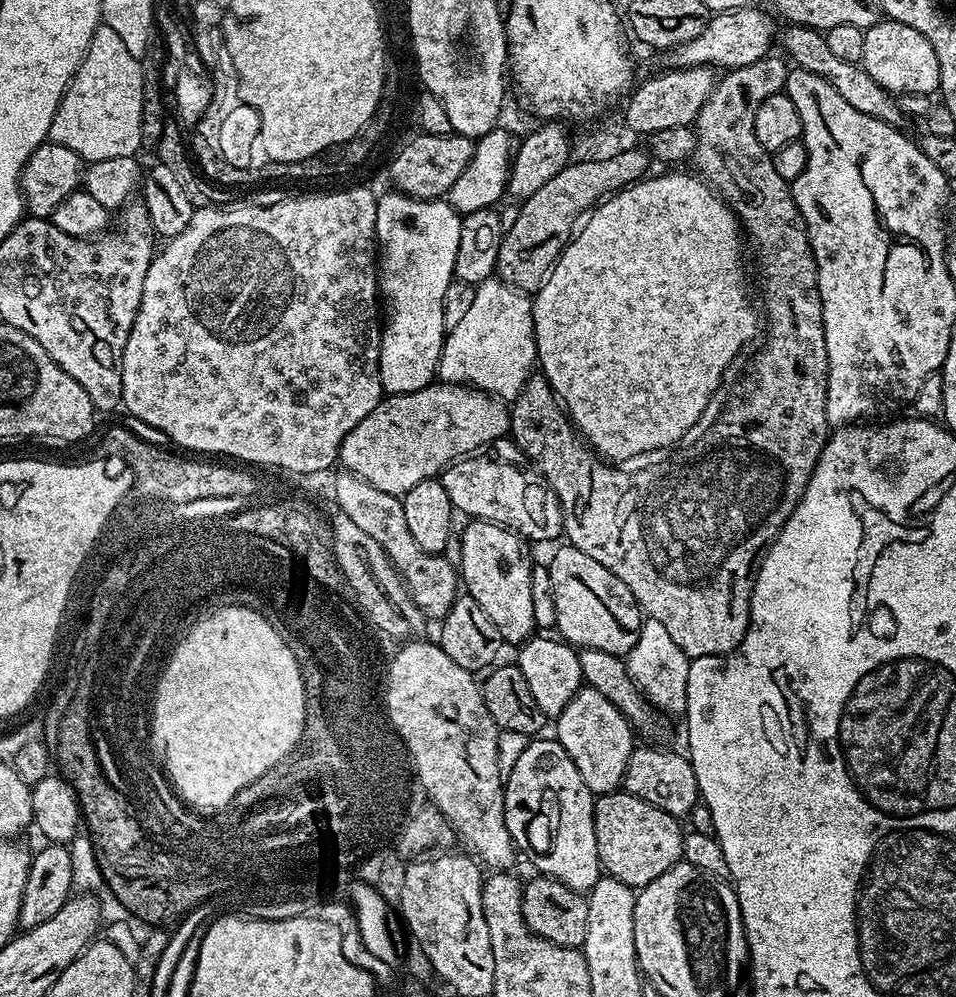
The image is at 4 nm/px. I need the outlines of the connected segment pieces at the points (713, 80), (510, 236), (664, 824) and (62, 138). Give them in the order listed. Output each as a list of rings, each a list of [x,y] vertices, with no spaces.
[[[711,67],[668,68],[663,71],[641,84],[639,81],[627,97],[628,105],[623,105],[626,122],[639,134],[695,125],[696,116],[718,83],[717,73]]]
[[[637,146],[606,161],[566,165],[561,172],[554,174],[554,178],[550,178],[550,182],[546,182],[546,186],[542,186],[542,190],[530,194],[519,205],[520,213],[513,218],[512,224],[510,220],[500,243],[495,275],[503,284],[517,288],[519,292],[539,292],[556,265],[557,258],[577,231],[581,217],[621,188],[643,181],[650,172],[648,162],[649,149]]]
[[[623,790],[607,792],[595,801],[595,806],[594,834],[598,842],[598,858],[607,875],[639,890],[681,863],[685,829],[680,828],[681,821],[677,817]]]
[[[101,22],[50,122],[48,140],[74,150],[89,165],[106,159],[135,157],[141,151],[143,105],[141,61],[126,50],[116,31]]]

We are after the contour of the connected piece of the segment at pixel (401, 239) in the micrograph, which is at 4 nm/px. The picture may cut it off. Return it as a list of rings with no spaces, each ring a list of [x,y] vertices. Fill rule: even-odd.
[[[388,190],[385,196],[381,195],[376,201],[376,242],[378,245],[378,292],[381,297],[388,299],[386,304],[386,319],[382,324],[380,334],[380,386],[387,395],[410,394],[414,390],[422,390],[426,385],[437,379],[440,367],[440,355],[444,349],[444,299],[446,286],[454,279],[454,262],[458,254],[458,238],[460,237],[461,213],[448,203],[447,199],[415,200],[413,196],[405,196],[403,192]]]

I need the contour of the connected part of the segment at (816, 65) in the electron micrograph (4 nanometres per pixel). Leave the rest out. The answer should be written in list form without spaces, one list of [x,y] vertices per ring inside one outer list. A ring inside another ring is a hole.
[[[792,24],[785,32],[783,29],[782,40],[783,36],[784,48],[789,56],[787,59],[795,67],[806,70],[810,74],[818,74],[818,78],[830,82],[830,86],[834,86],[834,90],[838,90],[838,94],[842,94],[842,98],[846,98],[846,102],[854,106],[854,110],[862,110],[862,114],[870,114],[887,124],[899,125],[901,123],[902,113],[897,104],[897,97],[888,93],[885,88],[880,88],[878,82],[870,78],[863,63],[842,62],[842,58],[834,58],[830,46],[826,46],[823,31],[806,28],[802,24]]]

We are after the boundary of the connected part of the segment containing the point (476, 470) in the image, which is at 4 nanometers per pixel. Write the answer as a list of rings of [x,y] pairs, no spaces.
[[[511,439],[499,441],[496,450],[496,456],[473,454],[456,460],[440,473],[438,479],[446,488],[453,509],[459,515],[461,512],[468,516],[464,518],[479,518],[500,524],[529,542],[561,539],[564,512],[560,509],[556,493],[543,479],[532,480],[533,473],[526,463],[524,451]]]

